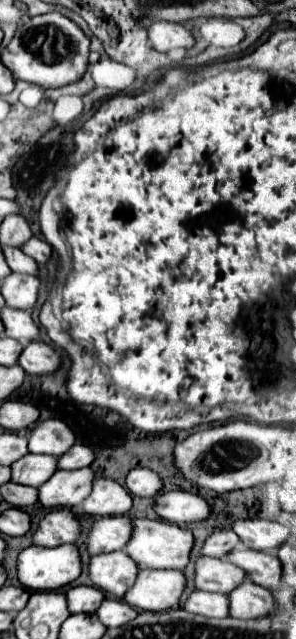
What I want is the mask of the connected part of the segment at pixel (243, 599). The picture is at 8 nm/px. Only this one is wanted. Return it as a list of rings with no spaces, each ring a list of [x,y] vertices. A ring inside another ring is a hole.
[[[244,581],[234,591],[228,593],[230,601],[230,617],[248,619],[248,617],[264,617],[274,611],[274,597],[268,589],[258,587],[252,581]]]

